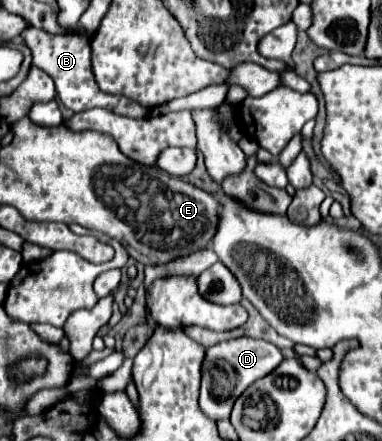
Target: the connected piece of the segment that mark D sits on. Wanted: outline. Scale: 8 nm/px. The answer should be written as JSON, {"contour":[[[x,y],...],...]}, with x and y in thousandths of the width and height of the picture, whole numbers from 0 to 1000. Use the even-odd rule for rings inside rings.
{"contour":[[[623,764],[576,773],[539,791],[534,819],[529,819],[529,873],[524,873],[524,923],[529,932],[555,946],[581,946],[581,937],[597,937],[607,914],[634,896],[644,878],[654,878],[681,855],[696,855],[707,841],[717,841],[733,819],[738,800],[723,782],[691,773],[691,769],[660,769],[660,764]]]}

